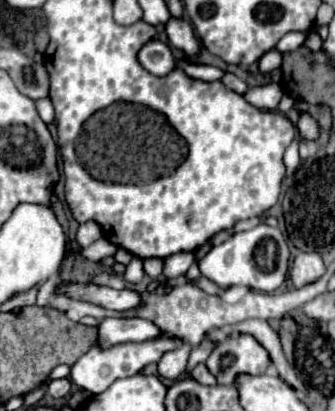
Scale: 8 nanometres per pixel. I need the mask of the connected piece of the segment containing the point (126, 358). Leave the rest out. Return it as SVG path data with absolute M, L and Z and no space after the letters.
M154 338L154 340L144 340L144 342L126 342L126 344L114 344L110 348L102 348L100 344L94 344L74 366L72 366L72 382L78 384L80 388L92 392L92 394L100 394L104 390L108 390L116 380L120 378L128 378L138 374L142 368L146 368L148 364L154 364L162 358L164 352L174 350L180 344L178 338Z

